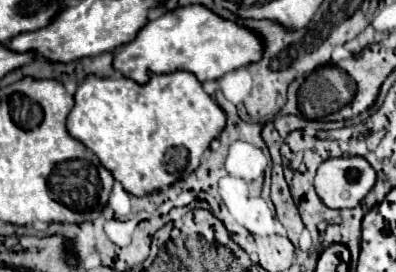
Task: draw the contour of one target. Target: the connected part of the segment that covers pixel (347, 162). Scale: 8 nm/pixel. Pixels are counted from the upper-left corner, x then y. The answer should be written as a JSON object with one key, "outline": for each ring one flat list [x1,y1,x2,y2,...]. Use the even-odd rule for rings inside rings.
{"outline":[[332,157,326,159,316,173,314,187,324,205,332,209,356,207,374,187,376,171,364,157],[358,169,360,177,348,181,348,171]]}

